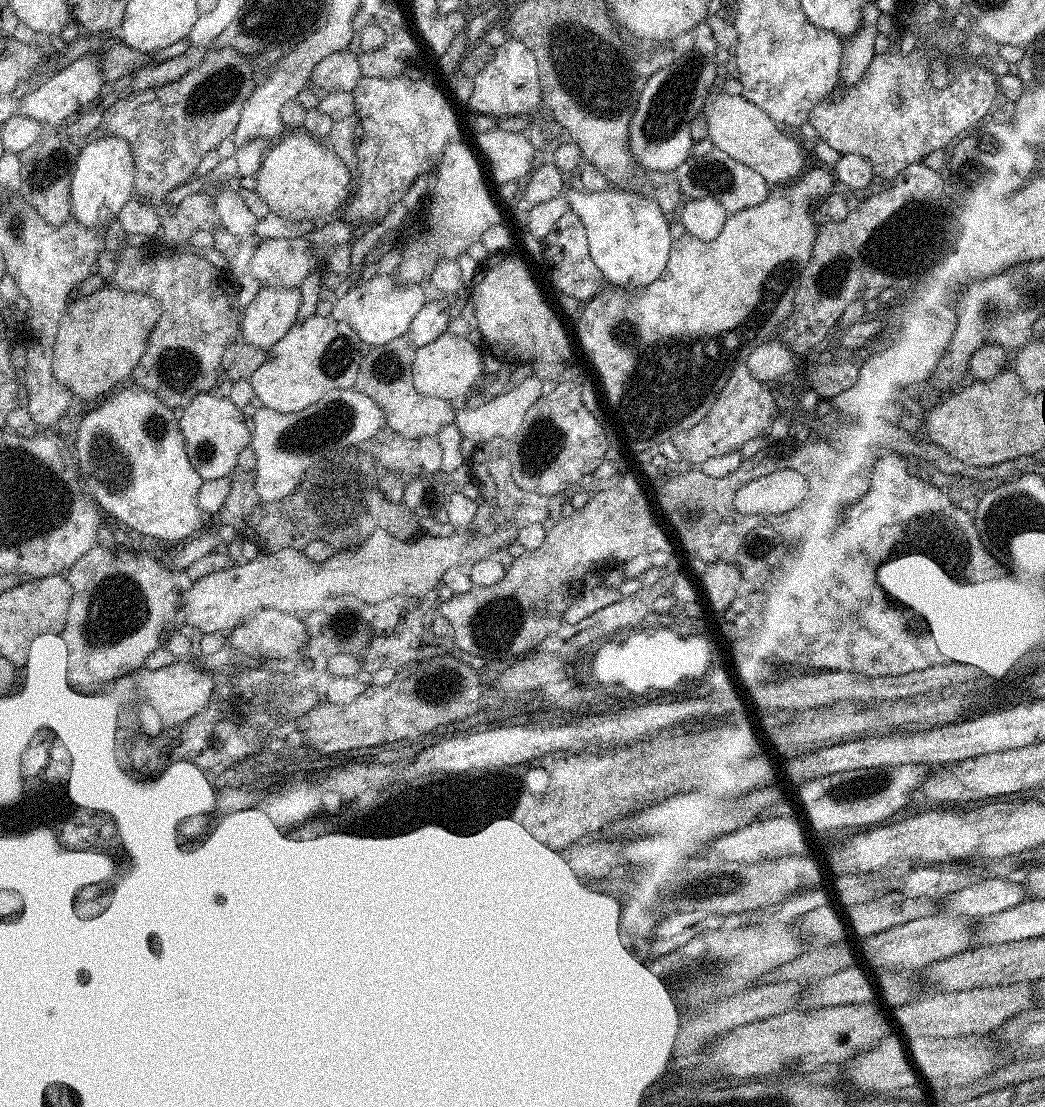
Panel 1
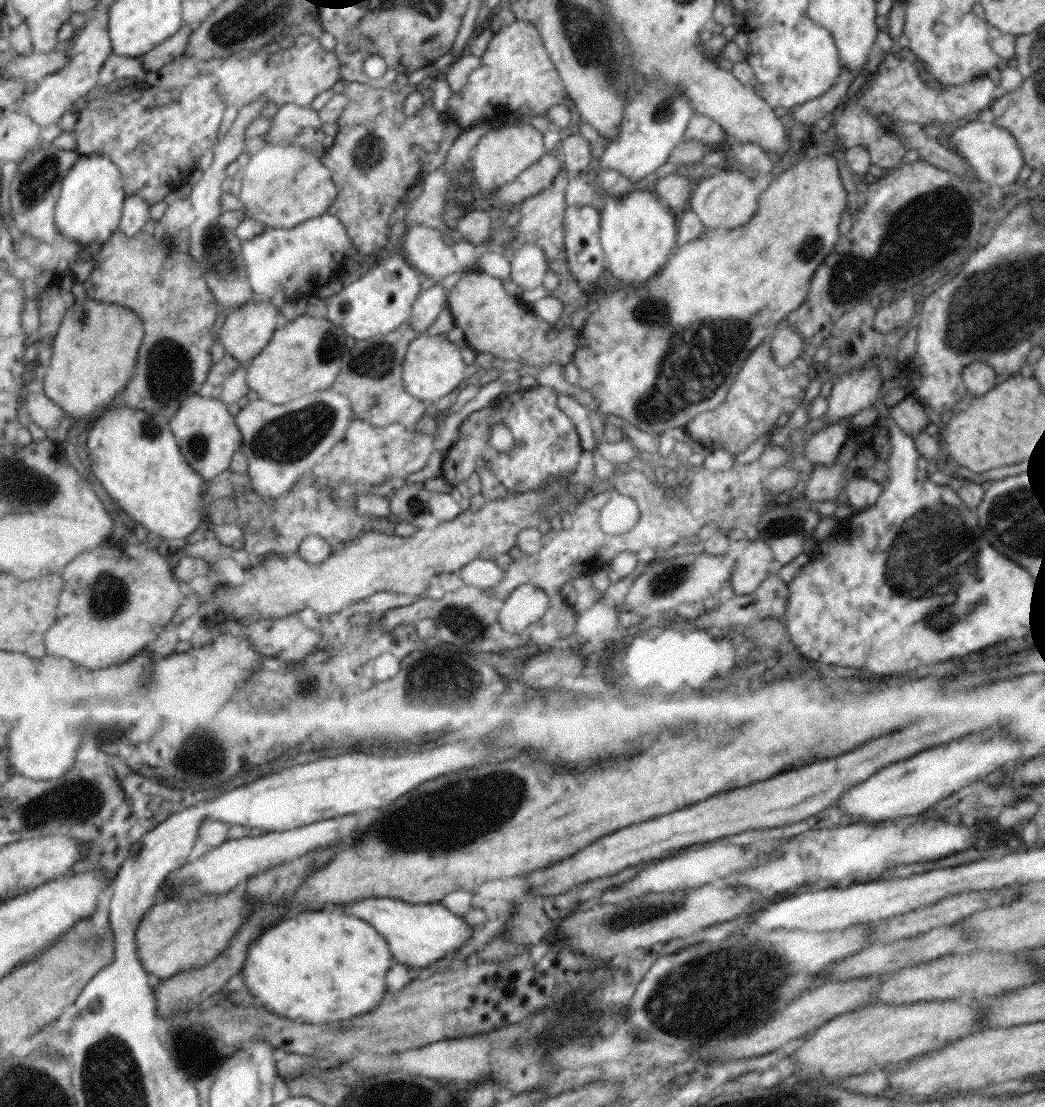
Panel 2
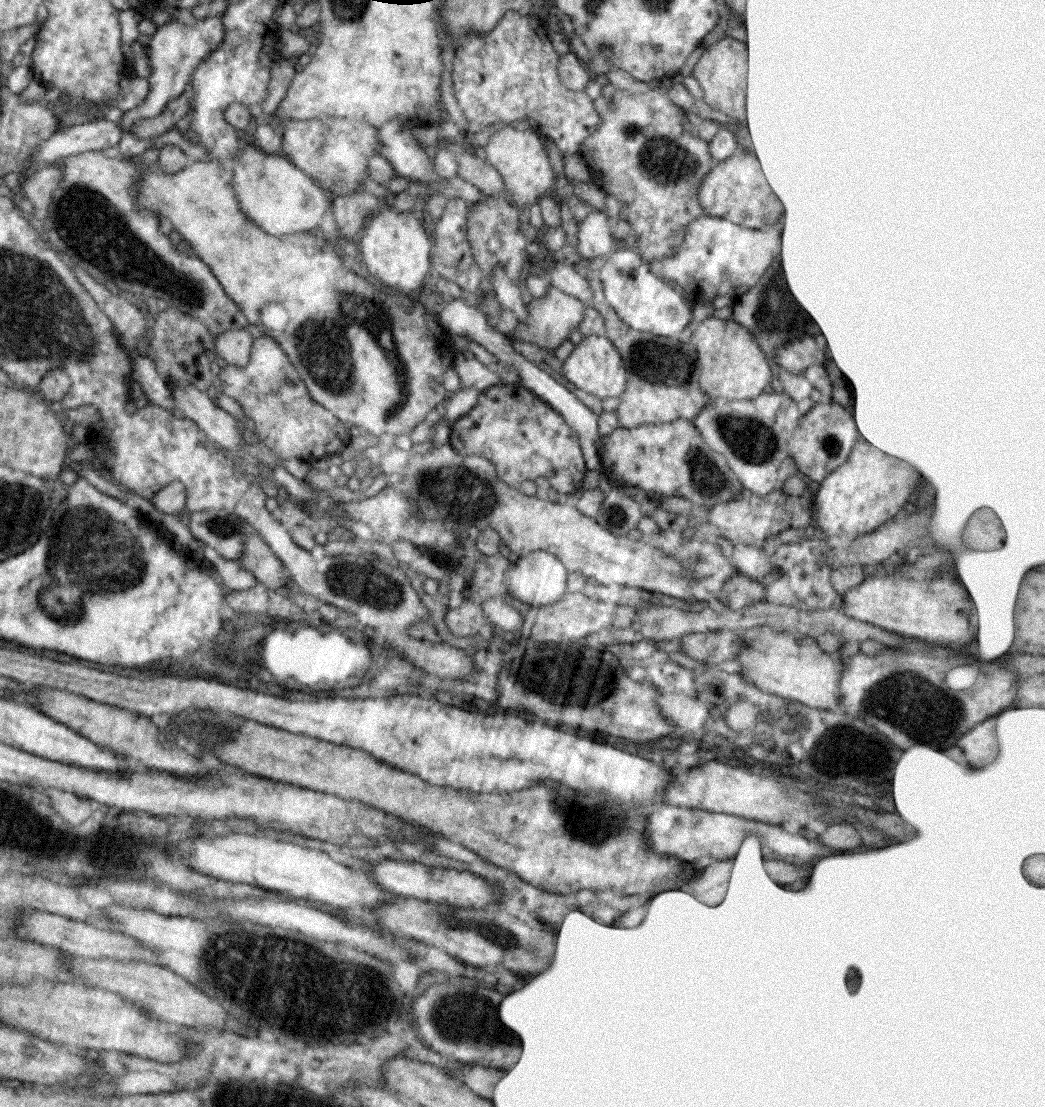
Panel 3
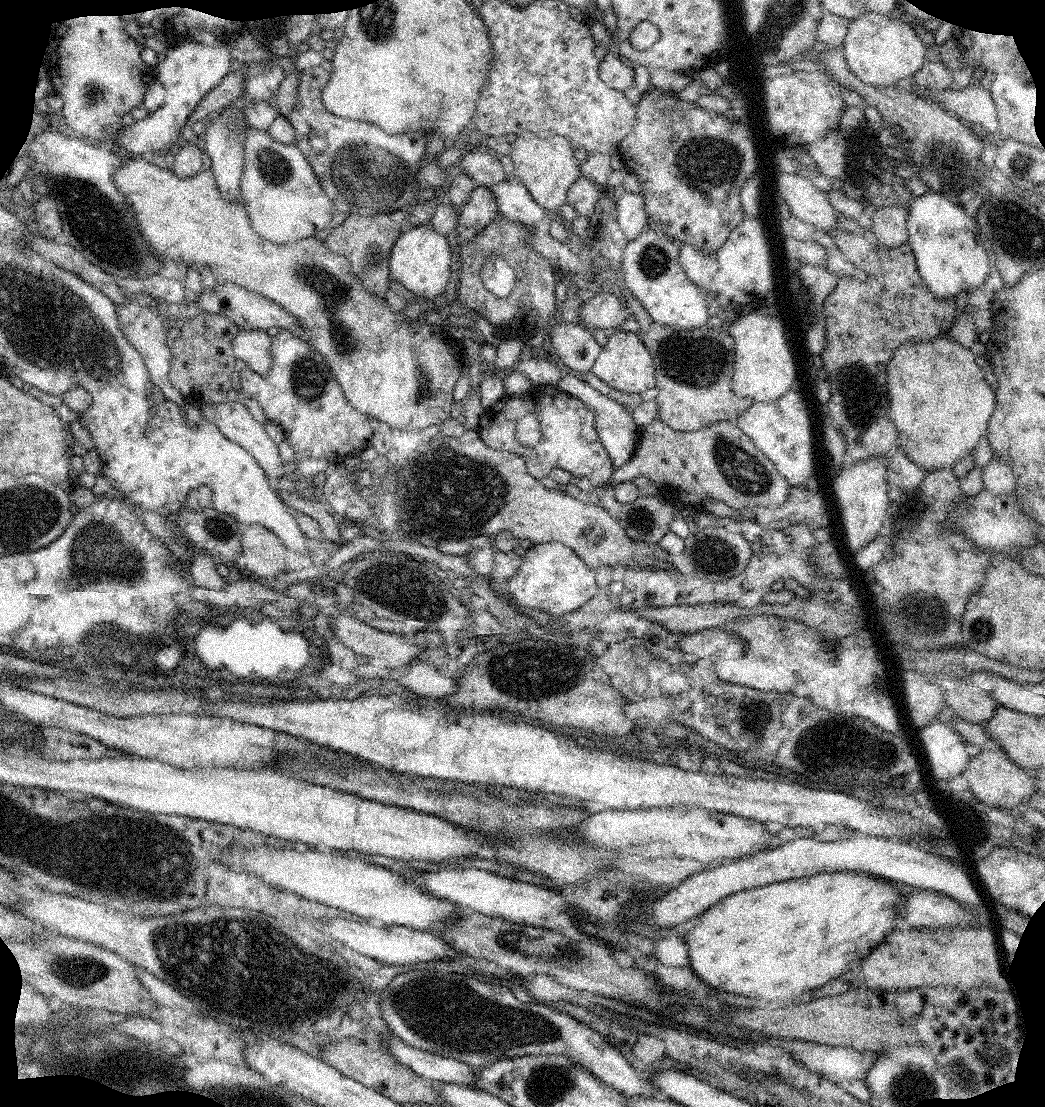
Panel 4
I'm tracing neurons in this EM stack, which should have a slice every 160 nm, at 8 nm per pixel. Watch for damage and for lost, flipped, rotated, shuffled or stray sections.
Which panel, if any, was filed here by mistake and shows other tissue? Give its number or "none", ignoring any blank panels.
none

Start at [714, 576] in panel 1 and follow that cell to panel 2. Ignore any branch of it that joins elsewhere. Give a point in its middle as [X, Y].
[753, 564]

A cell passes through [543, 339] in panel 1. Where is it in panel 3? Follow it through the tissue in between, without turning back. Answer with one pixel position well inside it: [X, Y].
[549, 320]

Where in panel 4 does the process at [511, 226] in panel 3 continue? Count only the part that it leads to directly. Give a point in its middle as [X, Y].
[529, 306]

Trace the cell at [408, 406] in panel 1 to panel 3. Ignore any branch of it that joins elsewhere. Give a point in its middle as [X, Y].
[663, 374]

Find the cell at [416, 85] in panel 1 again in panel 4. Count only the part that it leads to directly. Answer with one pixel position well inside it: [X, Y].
[693, 164]

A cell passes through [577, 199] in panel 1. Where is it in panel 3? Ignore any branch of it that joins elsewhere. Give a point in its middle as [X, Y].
[395, 249]

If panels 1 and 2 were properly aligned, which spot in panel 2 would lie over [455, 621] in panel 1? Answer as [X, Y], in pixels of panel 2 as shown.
[437, 619]

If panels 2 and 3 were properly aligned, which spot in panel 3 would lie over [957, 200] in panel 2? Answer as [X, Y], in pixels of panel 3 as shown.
[76, 200]

